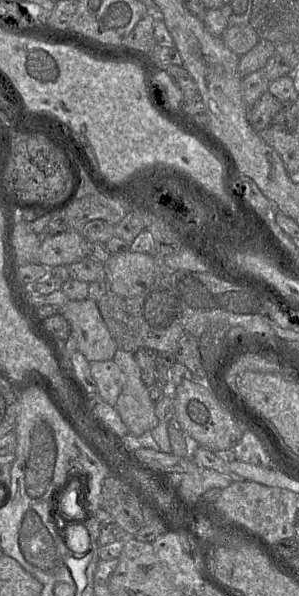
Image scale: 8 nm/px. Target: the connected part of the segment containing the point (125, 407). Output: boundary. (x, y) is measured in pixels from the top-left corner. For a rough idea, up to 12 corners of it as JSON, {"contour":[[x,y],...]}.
{"contour":[[133,352],[112,360],[124,375],[114,407],[129,434],[159,423]]}

